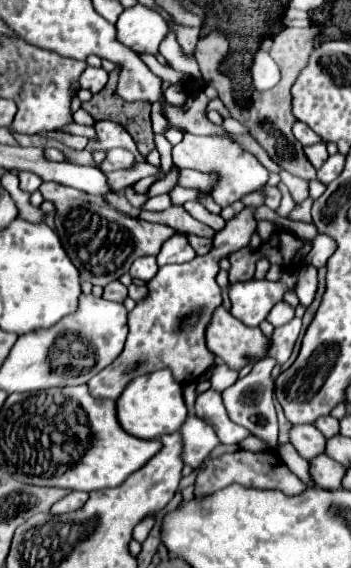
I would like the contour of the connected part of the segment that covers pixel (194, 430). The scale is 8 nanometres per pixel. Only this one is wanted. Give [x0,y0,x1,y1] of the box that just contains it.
[181,416,219,470]

